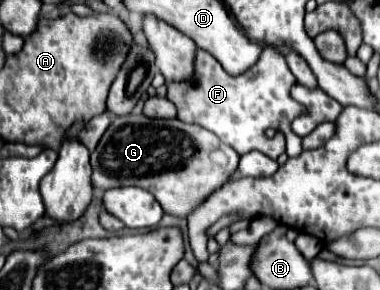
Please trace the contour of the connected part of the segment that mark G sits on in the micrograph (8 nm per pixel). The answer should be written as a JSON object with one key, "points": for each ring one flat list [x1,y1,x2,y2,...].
{"points":[[117,116,91,152,93,186,111,190,117,186,141,186,153,192,167,214,187,216,237,170,239,154,197,124,179,120,155,120,147,116]]}

